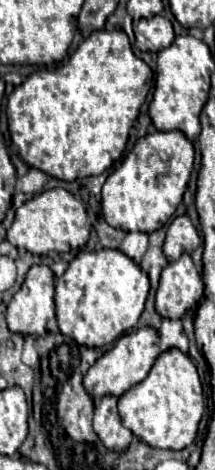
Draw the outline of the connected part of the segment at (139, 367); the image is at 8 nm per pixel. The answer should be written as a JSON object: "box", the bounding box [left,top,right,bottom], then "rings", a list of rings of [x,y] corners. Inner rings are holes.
{"box":[84,328,160,402],"rings":[[[140,328],[136,330],[134,334],[124,334],[116,340],[116,344],[102,356],[94,362],[94,366],[88,370],[88,374],[84,376],[84,388],[86,388],[86,394],[98,402],[100,398],[112,394],[116,398],[120,398],[124,392],[128,392],[132,386],[140,384],[154,360],[158,358],[160,354],[160,348],[158,348],[158,332],[154,328]]]}

